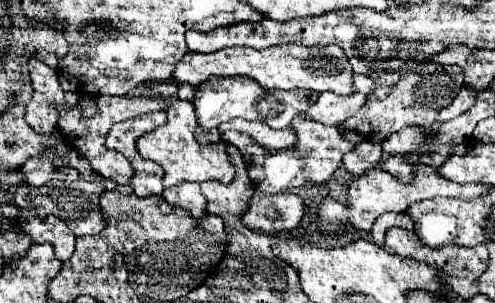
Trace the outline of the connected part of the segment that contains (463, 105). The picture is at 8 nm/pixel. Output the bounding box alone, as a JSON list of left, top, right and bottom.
[437,87,475,123]

